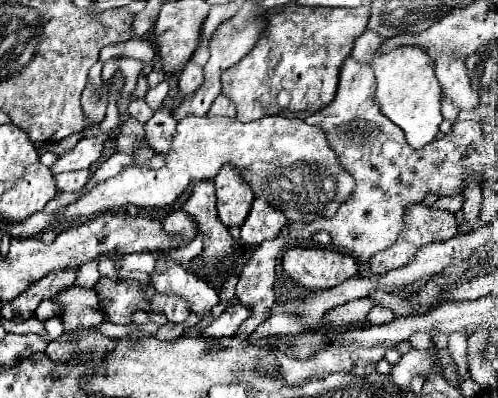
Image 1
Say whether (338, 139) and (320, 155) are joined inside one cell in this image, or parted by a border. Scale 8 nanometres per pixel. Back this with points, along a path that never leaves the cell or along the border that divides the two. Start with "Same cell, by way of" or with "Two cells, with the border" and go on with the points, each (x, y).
Two cells, with the border (346, 170), (340, 164), (336, 153), (331, 151), (330, 145), (326, 140), (326, 133), (321, 128), (318, 128), (318, 126), (312, 126)

